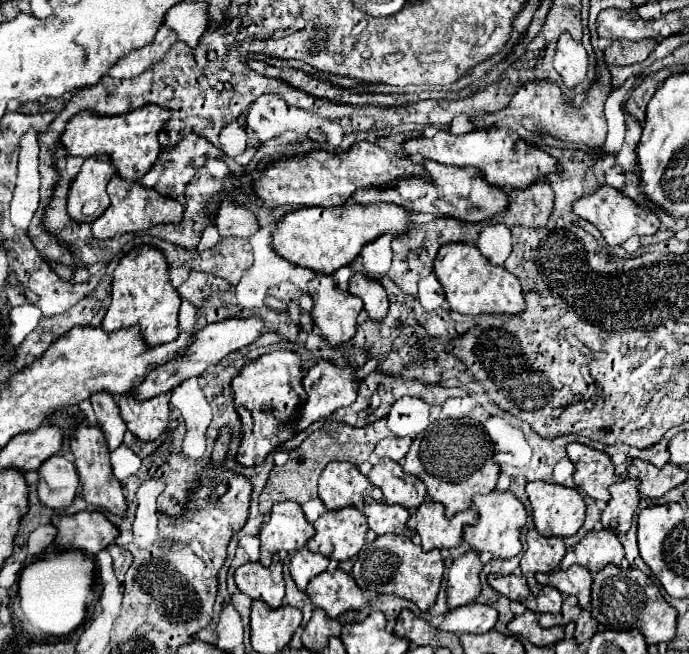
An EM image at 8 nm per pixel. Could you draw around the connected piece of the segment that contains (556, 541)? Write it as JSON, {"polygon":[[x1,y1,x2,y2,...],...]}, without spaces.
{"polygon":[[536,529,528,531,526,543,528,543,528,549,524,551,524,555,520,559,520,569,528,581,530,591,540,593,542,585,536,583,534,573,536,571,542,571,542,573,556,571,566,553,566,547,560,537,544,537]]}

